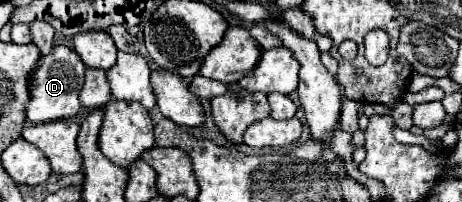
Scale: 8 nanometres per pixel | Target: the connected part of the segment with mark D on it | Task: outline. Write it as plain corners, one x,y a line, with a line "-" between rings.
54,45
48,55
40,57
40,63
30,77
30,101
26,103
26,121
28,123
48,123
56,119
74,117
80,111
78,95
84,85
84,61
76,55
72,47

